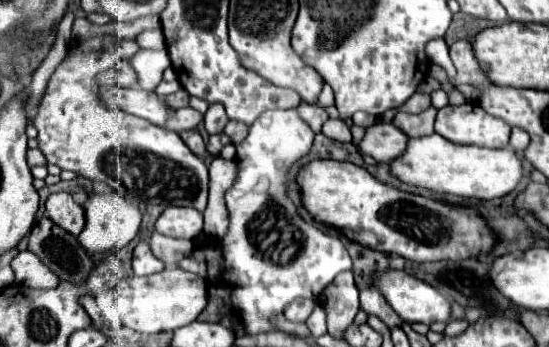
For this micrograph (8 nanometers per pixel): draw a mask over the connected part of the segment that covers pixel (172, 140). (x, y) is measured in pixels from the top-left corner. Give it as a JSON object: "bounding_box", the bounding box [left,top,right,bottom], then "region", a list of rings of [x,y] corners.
{"bounding_box":[33,41,207,211],"region":[[[111,41],[111,49],[103,51],[73,51],[63,57],[59,67],[53,71],[43,101],[39,105],[37,115],[33,117],[33,125],[37,133],[37,147],[45,155],[47,163],[59,165],[61,169],[75,171],[81,177],[91,181],[107,183],[115,193],[121,193],[129,201],[141,201],[151,205],[183,205],[193,207],[197,211],[205,211],[207,207],[207,165],[199,159],[191,149],[181,141],[181,137],[173,131],[165,131],[145,119],[135,115],[127,115],[121,109],[111,109],[99,101],[99,83],[97,73],[113,67],[117,63],[115,41]]]}

